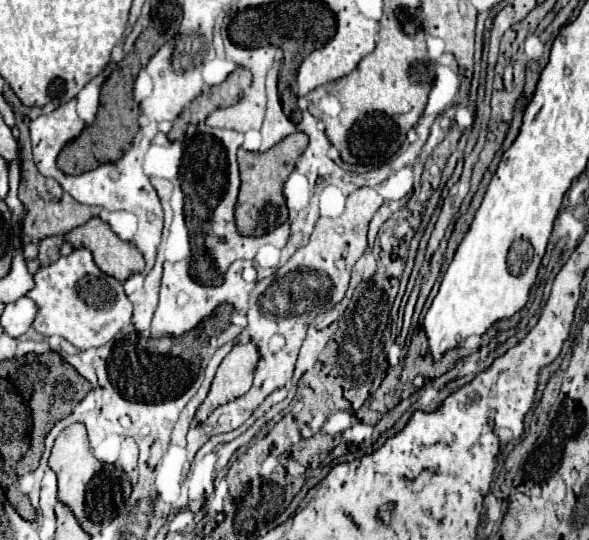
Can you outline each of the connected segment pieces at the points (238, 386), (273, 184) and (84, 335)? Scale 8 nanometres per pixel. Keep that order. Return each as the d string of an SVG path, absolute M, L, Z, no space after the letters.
M237 343L219 365L207 401L203 401L203 405L197 409L195 419L203 421L217 407L245 395L253 385L253 371L257 361L259 361L259 351L253 343L247 345Z
M293 133L285 137L281 143L277 143L275 147L271 147L267 153L249 153L245 149L239 149L237 157L239 157L239 171L241 171L241 189L235 205L235 223L241 235L261 237L287 221L283 183L287 181L289 173L295 167L295 161L299 159L307 143L309 139L305 133Z
M75 249L71 255L61 255L55 263L39 267L35 273L35 287L27 297L37 305L33 329L45 337L59 335L77 349L101 347L131 323L133 305L123 285L105 275L87 249Z

